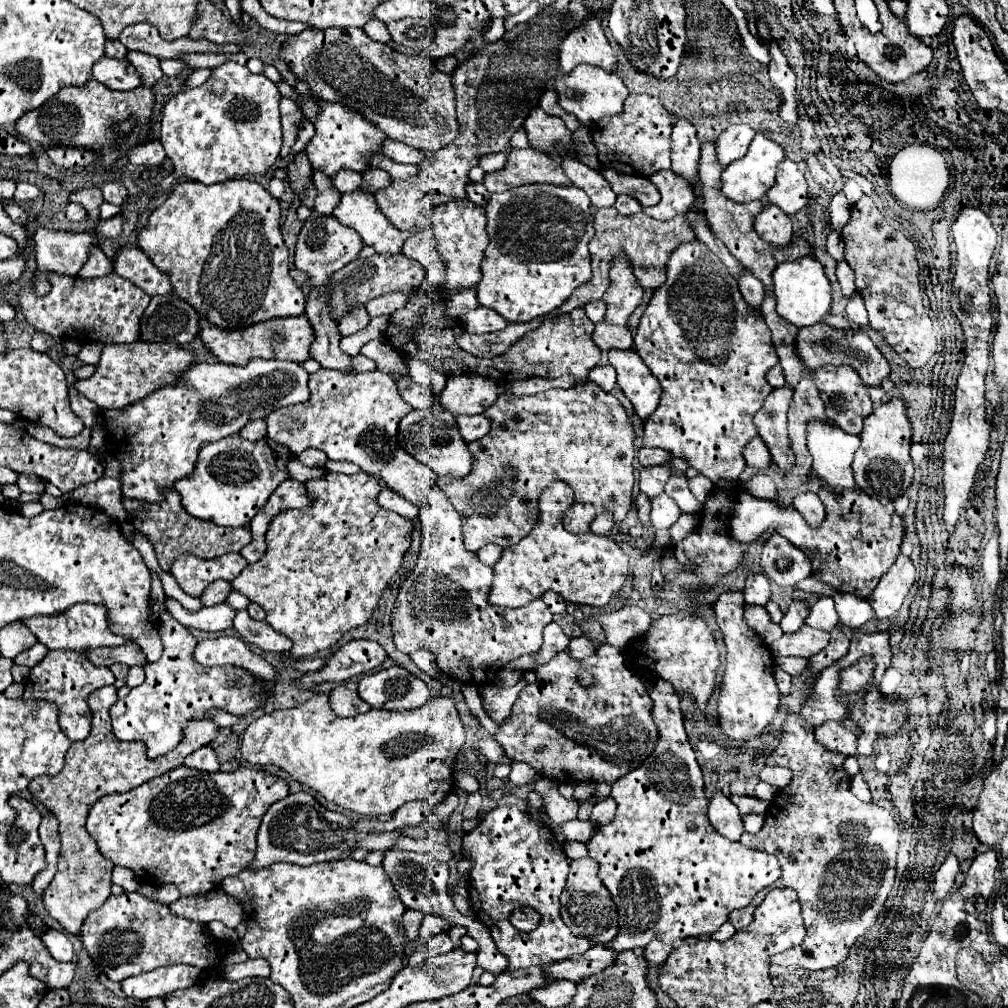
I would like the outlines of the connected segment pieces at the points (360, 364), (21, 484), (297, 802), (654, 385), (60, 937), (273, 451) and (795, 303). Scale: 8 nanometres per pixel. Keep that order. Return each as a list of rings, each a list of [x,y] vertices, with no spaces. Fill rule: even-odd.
[[[358,354],[358,356],[354,356],[352,358],[352,364],[356,366],[356,370],[358,372],[370,372],[370,370],[376,370],[376,364],[374,364],[374,360],[370,360],[370,358],[366,358],[366,356],[362,356],[362,354]]]
[[[20,474],[16,484],[22,492],[36,492],[36,494],[42,494],[44,486],[46,486],[44,480],[40,480],[38,476],[28,476],[28,474]]]
[[[298,792],[274,802],[262,818],[258,830],[258,852],[252,862],[254,868],[264,868],[272,862],[292,862],[310,866],[314,862],[324,862],[326,858],[336,858],[350,850],[356,861],[364,861],[368,852],[356,846],[356,832],[352,832],[352,820],[338,812],[328,812],[320,806],[312,794]]]
[[[610,350],[608,362],[616,368],[618,386],[632,402],[640,420],[646,420],[658,406],[662,388],[634,350]]]
[[[46,930],[46,934],[42,936],[42,942],[46,944],[46,948],[50,950],[50,954],[60,960],[60,962],[70,962],[74,952],[72,952],[72,942],[68,940],[68,936],[60,930]]]
[[[228,436],[224,440],[208,442],[198,452],[196,468],[190,476],[178,480],[174,490],[182,496],[182,506],[190,516],[200,520],[210,520],[218,526],[240,528],[250,524],[254,514],[266,504],[274,488],[288,478],[286,462],[292,458],[292,452],[278,444],[268,444],[268,440],[248,442],[244,438]]]
[[[802,256],[792,262],[780,262],[772,272],[772,280],[774,280],[772,288],[776,296],[776,310],[784,320],[794,324],[796,328],[818,324],[830,312],[832,304],[830,282],[824,274],[822,264],[812,256]]]

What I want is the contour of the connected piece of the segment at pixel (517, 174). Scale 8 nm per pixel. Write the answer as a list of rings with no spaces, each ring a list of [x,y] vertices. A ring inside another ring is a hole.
[[[510,150],[508,164],[502,172],[486,174],[484,186],[488,192],[506,192],[524,184],[556,184],[556,186],[572,186],[568,176],[564,174],[558,160],[526,150]]]

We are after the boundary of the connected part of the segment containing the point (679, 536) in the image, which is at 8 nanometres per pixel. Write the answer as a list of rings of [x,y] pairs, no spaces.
[[[682,514],[676,524],[670,528],[670,538],[674,544],[678,544],[680,540],[684,540],[694,528],[694,516],[692,514]]]

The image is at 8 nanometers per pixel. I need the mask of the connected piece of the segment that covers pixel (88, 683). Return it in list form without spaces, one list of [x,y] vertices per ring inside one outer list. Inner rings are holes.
[[[56,650],[56,652],[48,652],[44,656],[42,662],[38,662],[28,676],[26,682],[26,690],[22,694],[24,700],[48,700],[54,702],[59,710],[59,725],[64,734],[70,738],[72,742],[84,740],[91,732],[92,713],[86,698],[106,686],[106,684],[114,684],[114,674],[110,672],[110,668],[106,666],[96,666],[88,660],[86,652],[72,652],[72,650]]]

